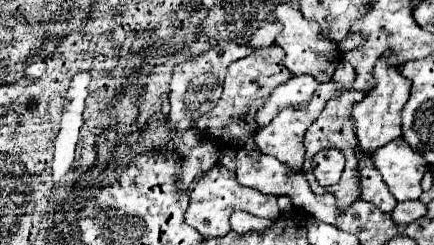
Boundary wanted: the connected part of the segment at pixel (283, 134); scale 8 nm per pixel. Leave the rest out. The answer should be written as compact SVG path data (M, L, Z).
M327 82L327 84L321 84L317 88L317 92L313 94L311 102L303 108L287 108L287 110L281 110L273 120L271 124L263 126L257 136L255 136L255 144L257 148L263 152L263 154L269 154L269 156L275 156L277 160L281 160L283 164L295 168L295 170L301 170L303 166L303 158L305 158L305 148L303 148L303 136L307 132L307 128L317 120L317 116L321 114L321 110L325 108L325 102L331 98L331 96L337 96L339 94L339 86L333 84L333 82Z

